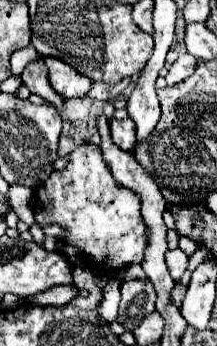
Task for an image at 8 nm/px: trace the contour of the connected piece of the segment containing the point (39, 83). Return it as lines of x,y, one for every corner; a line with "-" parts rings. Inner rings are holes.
44,61
30,63
20,77
22,77
22,83
24,83
32,93
40,95
44,101
48,101
50,105
54,105
58,111
64,107
64,99
62,99
62,97
50,87
50,83
48,83
48,73
46,73

